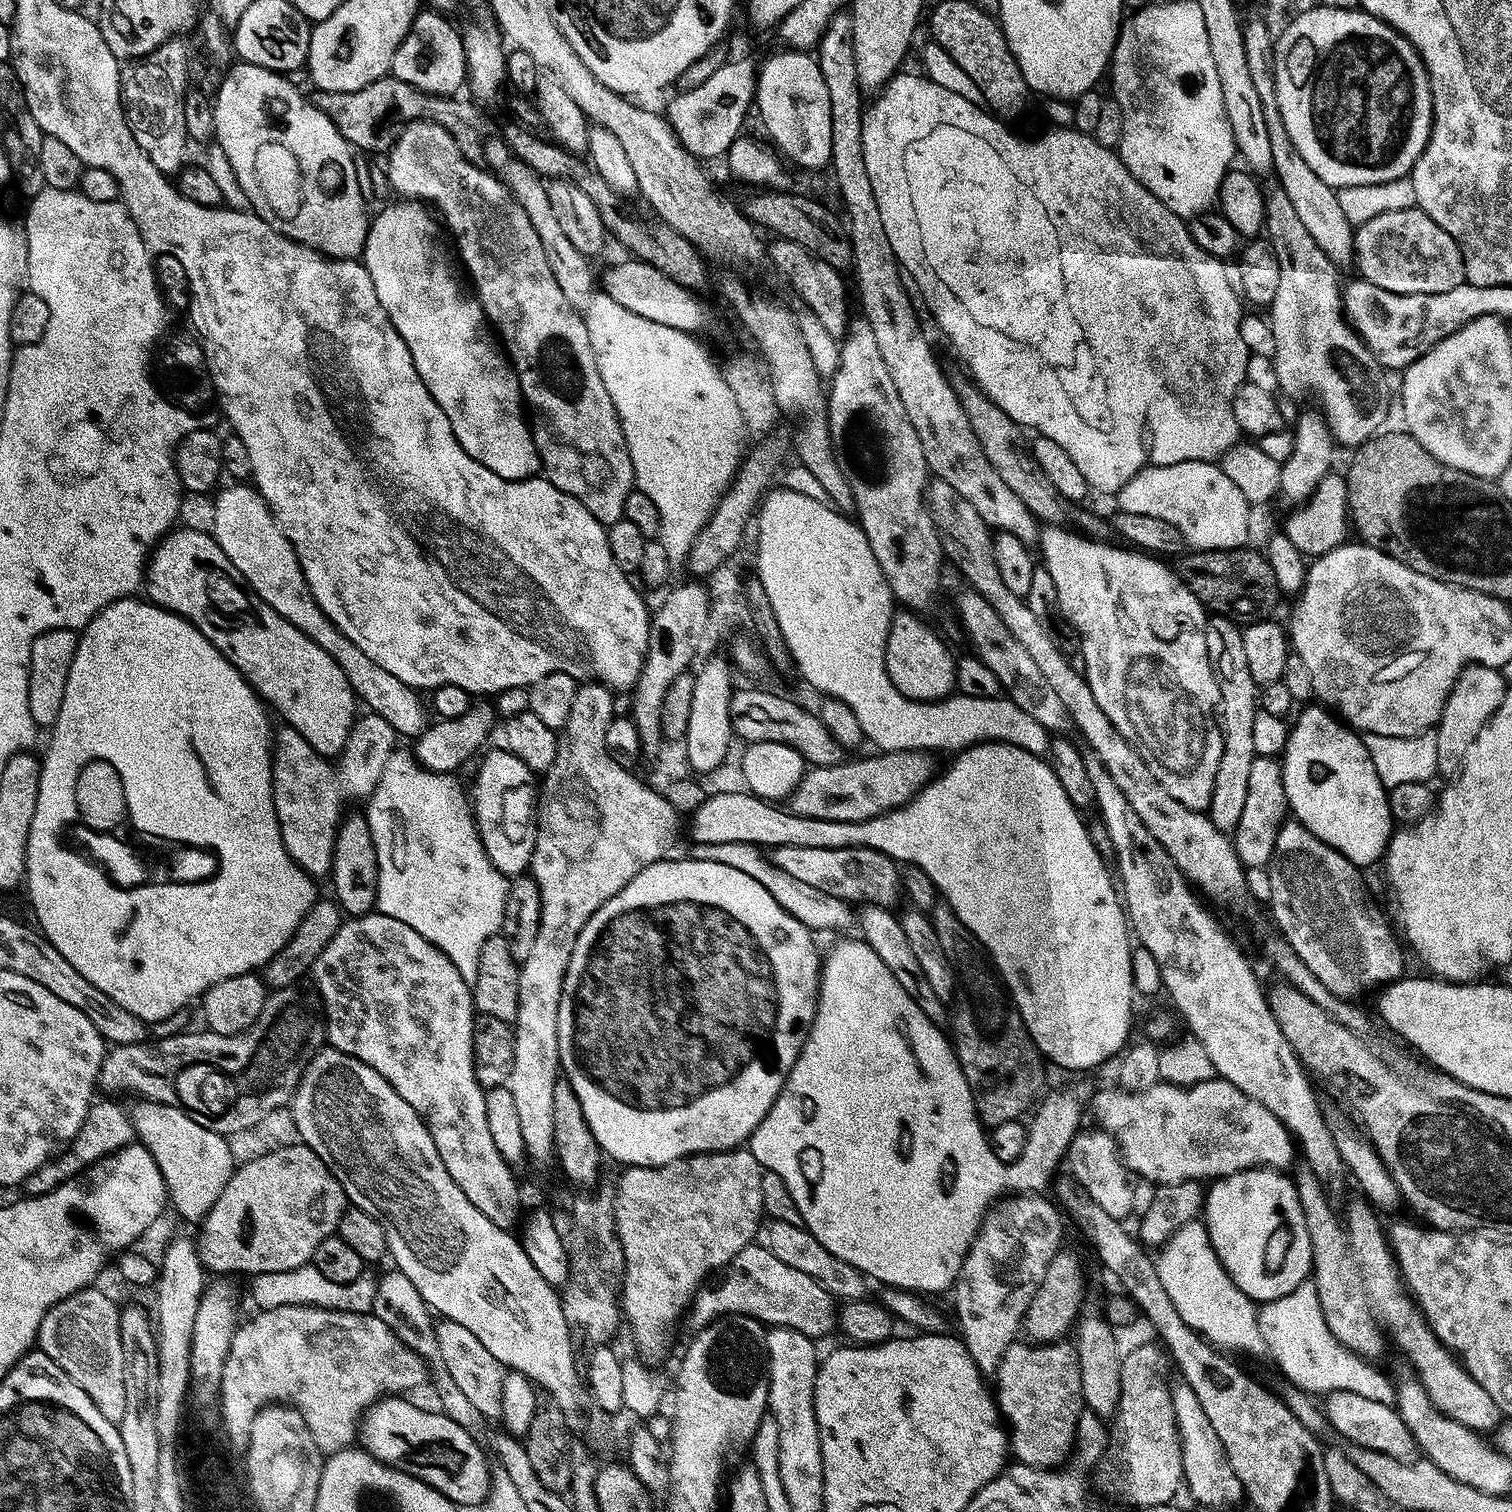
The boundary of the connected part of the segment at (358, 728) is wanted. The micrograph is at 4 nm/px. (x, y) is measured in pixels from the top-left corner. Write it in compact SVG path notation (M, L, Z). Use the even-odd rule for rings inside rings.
M365 711L352 721L352 729L346 738L346 746L340 755L330 762L329 757L318 754L298 730L287 726L277 727L272 742L272 797L274 798L274 814L278 818L280 837L286 846L286 854L308 876L327 877L332 871L332 855L336 845L336 829L339 828L346 809L344 804L351 800L363 801L371 796L378 786L378 778L382 778L382 770L397 747L396 731L378 714Z

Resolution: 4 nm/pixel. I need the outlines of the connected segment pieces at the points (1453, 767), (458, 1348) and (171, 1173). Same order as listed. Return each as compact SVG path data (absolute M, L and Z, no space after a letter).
M1470 664L1463 668L1446 698L1446 706L1435 726L1438 746L1438 769L1441 773L1455 774L1460 771L1465 754L1476 740L1477 734L1488 725L1488 719L1502 706L1506 681L1498 668L1487 668L1481 664Z
M441 1319L435 1325L436 1337L438 1338L438 1350L442 1350L442 1362L458 1390L462 1390L462 1395L473 1404L474 1410L485 1421L499 1421L502 1414L502 1378L506 1371L504 1365L466 1330L466 1326L458 1326L458 1322Z
M137 1099L137 1104L130 1108L134 1136L145 1150L154 1158L158 1170L164 1179L164 1190L169 1205L176 1207L175 1215L181 1221L189 1220L193 1226L203 1221L204 1215L212 1209L214 1202L218 1202L220 1189L226 1186L226 1182L234 1171L232 1164L232 1148L225 1137L214 1134L214 1130L206 1130L206 1126L198 1126L194 1118L190 1118L183 1108L166 1106L153 1100Z

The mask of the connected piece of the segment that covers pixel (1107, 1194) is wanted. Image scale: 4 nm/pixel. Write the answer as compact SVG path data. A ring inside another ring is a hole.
M1099 1126L1091 1127L1077 1132L1070 1142L1066 1157L1067 1171L1082 1186L1082 1190L1086 1190L1086 1194L1090 1194L1090 1198L1094 1198L1094 1202L1098 1202L1098 1206L1102 1206L1102 1210L1110 1214L1110 1218L1123 1221L1124 1216L1130 1215L1136 1204L1136 1188L1132 1185L1133 1173L1120 1155L1115 1138Z

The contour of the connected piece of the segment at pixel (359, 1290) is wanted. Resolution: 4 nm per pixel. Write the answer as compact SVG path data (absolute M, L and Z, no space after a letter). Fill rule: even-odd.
M311 1263L303 1264L301 1268L286 1270L285 1272L263 1272L251 1277L252 1300L257 1309L277 1308L278 1306L298 1306L305 1304L311 1308L325 1308L335 1312L367 1312L371 1313L374 1302L374 1290L377 1277L365 1274L354 1278L354 1282L330 1282Z

